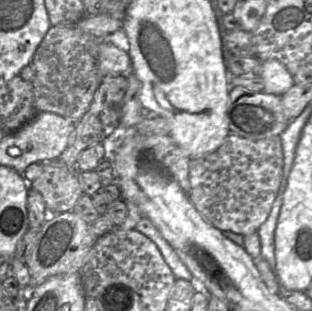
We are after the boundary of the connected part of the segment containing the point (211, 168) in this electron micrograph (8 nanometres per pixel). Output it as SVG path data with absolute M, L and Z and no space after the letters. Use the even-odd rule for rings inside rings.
M230 133L215 151L190 158L188 198L215 228L241 235L254 233L270 213L281 185L283 164L280 136L251 140Z

